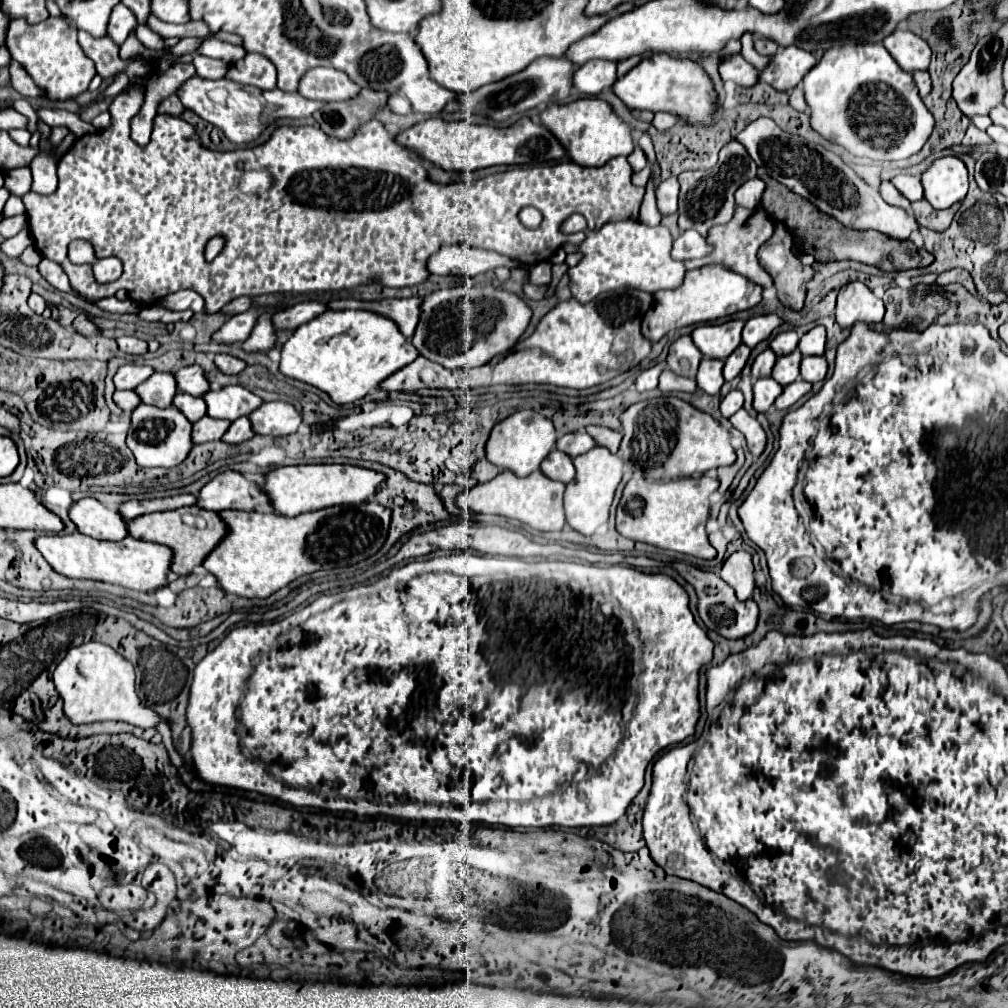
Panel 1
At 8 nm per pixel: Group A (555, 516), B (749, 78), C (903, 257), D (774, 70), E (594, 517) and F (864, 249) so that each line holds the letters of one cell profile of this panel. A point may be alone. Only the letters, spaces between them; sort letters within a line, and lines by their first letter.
A
B
C F
D
E

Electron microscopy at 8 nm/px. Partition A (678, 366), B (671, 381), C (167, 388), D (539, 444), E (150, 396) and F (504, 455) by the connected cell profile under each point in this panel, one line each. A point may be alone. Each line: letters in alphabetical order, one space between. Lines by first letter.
A
B
C E
D F

